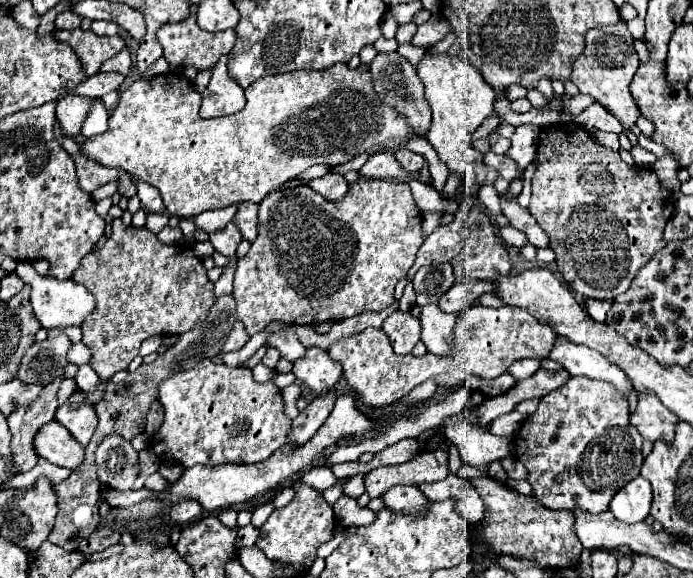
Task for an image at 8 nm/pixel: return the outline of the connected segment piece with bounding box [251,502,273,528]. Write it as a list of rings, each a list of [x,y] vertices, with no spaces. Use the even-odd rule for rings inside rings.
[[[267,502],[267,504],[261,504],[255,512],[253,512],[253,518],[251,518],[251,524],[255,526],[255,528],[261,528],[263,526],[263,522],[267,520],[267,516],[273,512],[273,504],[271,502]]]

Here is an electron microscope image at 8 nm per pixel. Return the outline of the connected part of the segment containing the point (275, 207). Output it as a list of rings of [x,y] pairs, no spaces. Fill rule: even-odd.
[[[359,178],[339,202],[323,198],[307,184],[273,190],[259,204],[257,228],[257,240],[251,242],[251,250],[239,260],[235,270],[233,298],[237,302],[237,320],[245,324],[247,334],[263,330],[269,322],[311,326],[325,320],[337,322],[363,312],[381,312],[389,308],[393,304],[395,284],[409,272],[415,254],[423,244],[421,212],[411,196],[409,184],[377,178]],[[291,276],[297,276],[299,282],[295,284]]]

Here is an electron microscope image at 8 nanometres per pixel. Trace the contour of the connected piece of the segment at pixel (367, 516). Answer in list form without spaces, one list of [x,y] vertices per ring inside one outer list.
[[[353,498],[337,500],[333,510],[335,510],[339,524],[345,528],[349,528],[353,524],[365,526],[365,524],[371,524],[375,520],[375,512],[369,508],[359,508],[357,500],[353,500]]]

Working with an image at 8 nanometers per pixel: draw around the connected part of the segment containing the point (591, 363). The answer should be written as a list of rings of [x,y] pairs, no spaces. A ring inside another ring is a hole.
[[[557,338],[549,358],[563,364],[571,376],[587,376],[593,380],[609,382],[617,392],[623,394],[623,398],[629,398],[629,394],[633,392],[633,384],[627,374],[623,374],[619,366],[615,366],[595,350],[571,344],[565,338]]]

